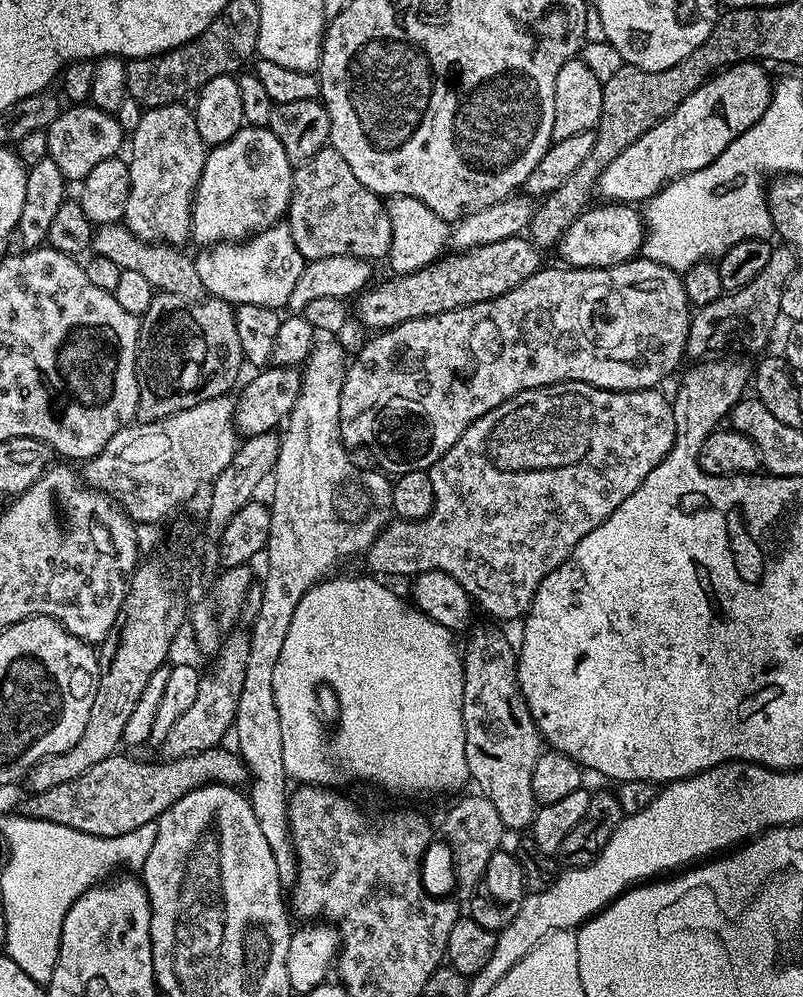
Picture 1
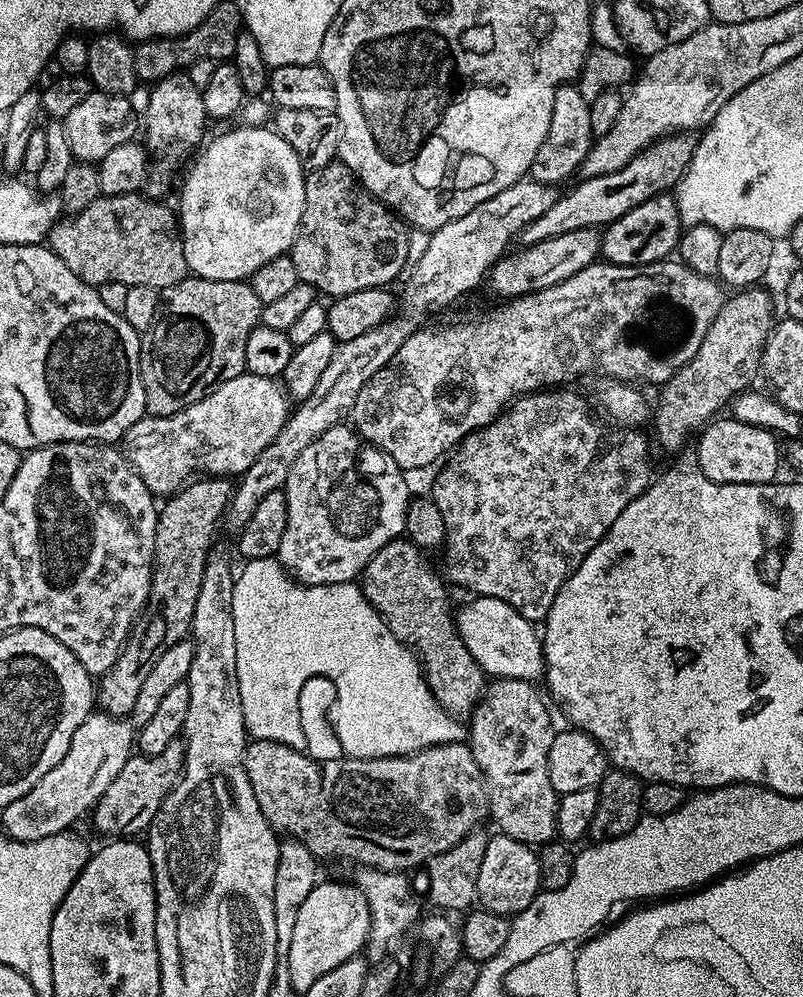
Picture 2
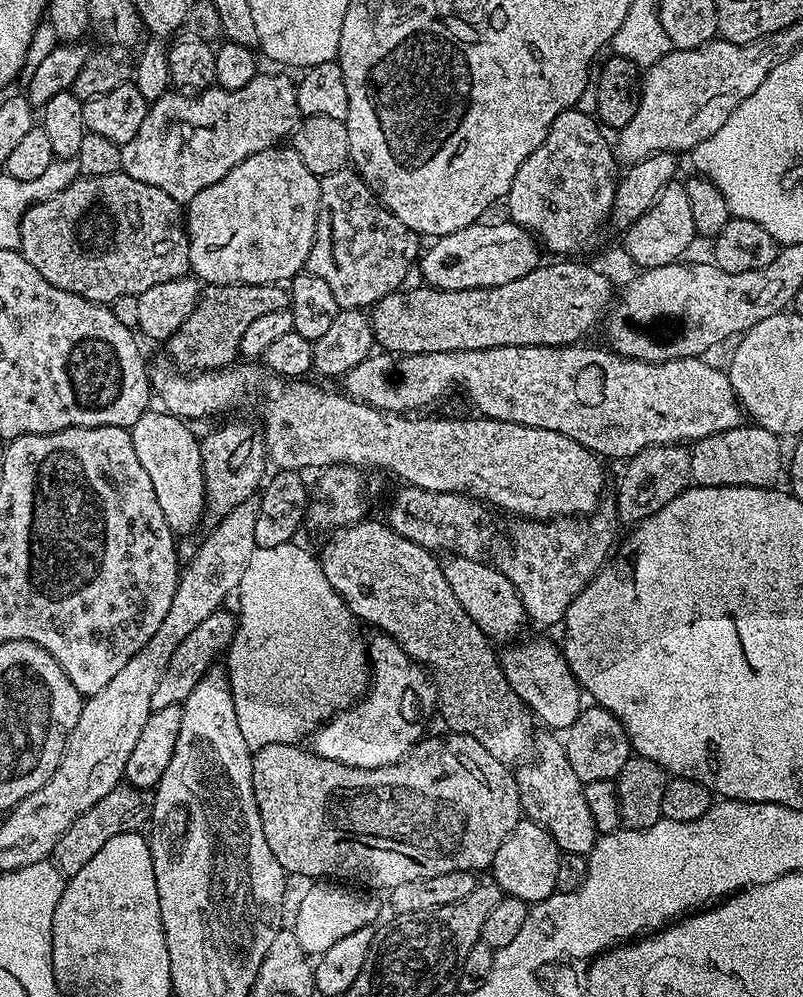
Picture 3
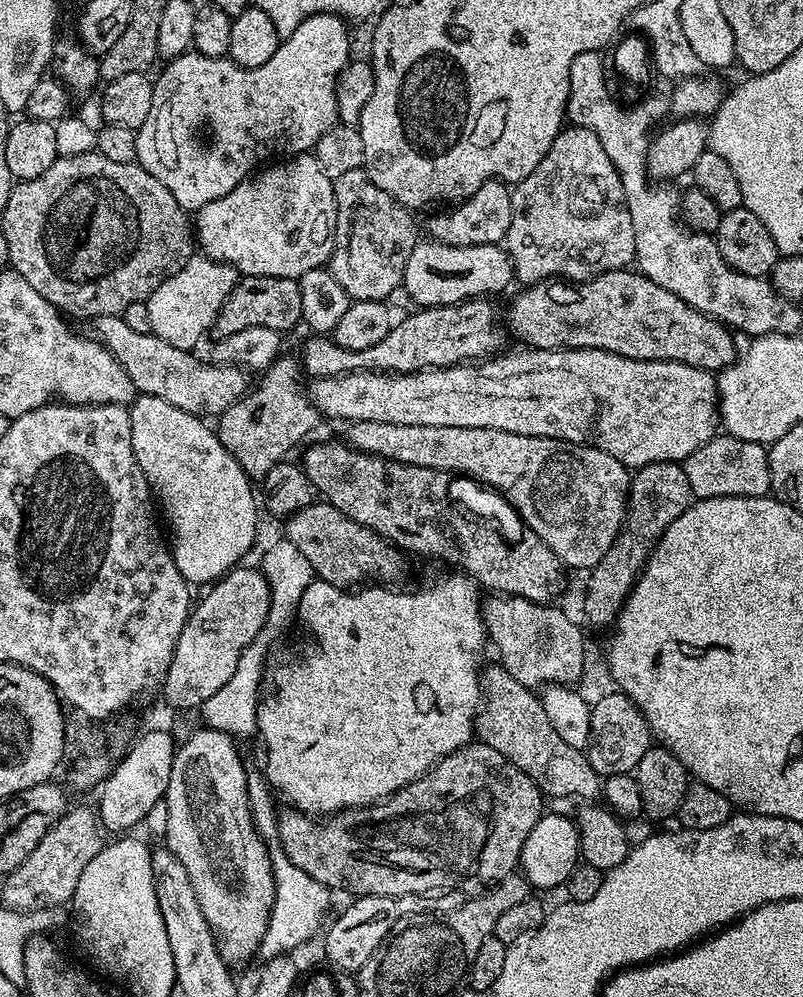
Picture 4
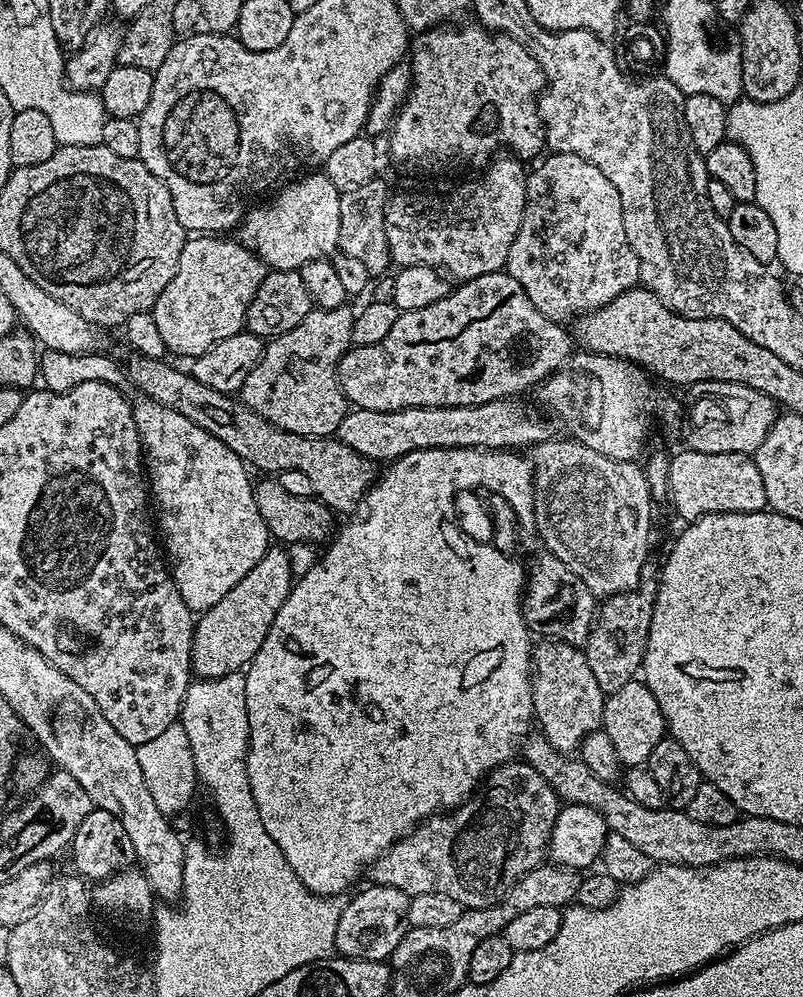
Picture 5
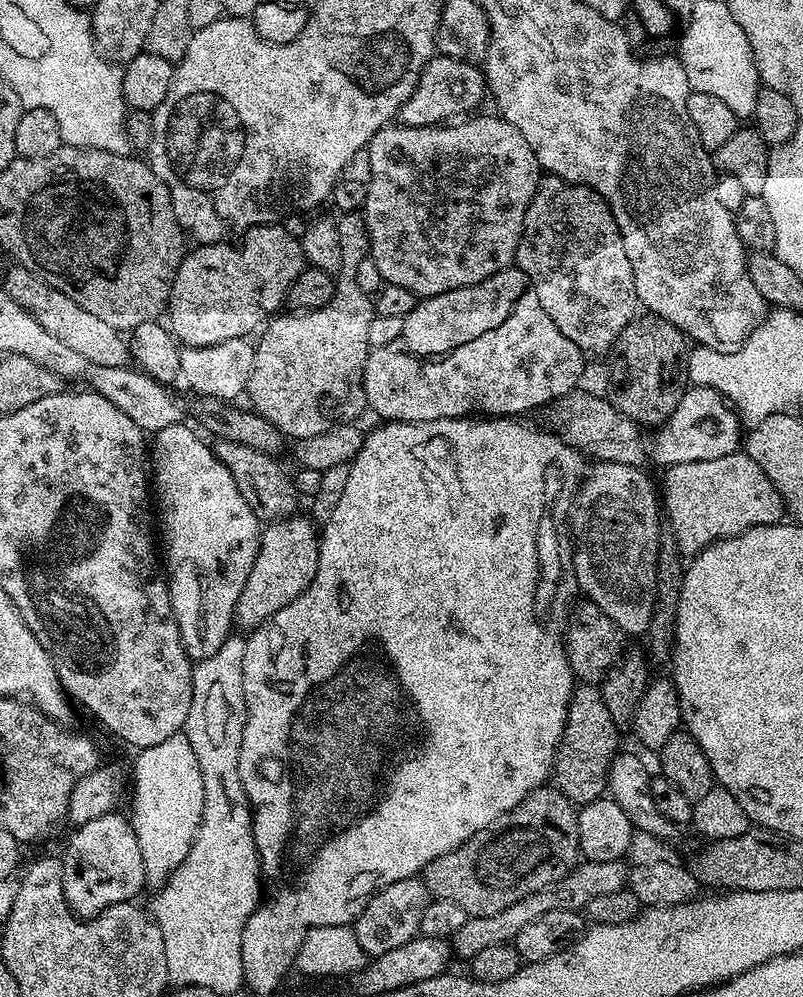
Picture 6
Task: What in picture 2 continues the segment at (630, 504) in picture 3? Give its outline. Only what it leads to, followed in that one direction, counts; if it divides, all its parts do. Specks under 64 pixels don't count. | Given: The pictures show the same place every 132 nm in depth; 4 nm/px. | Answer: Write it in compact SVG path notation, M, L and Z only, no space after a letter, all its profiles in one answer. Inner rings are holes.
M753 286L750 288L745 288L743 290L737 291L735 294L729 295L725 299L724 304L718 310L718 314L714 318L714 322L710 322L710 330L706 330L706 338L702 338L702 346L698 346L698 354L694 354L694 358L690 358L690 362L686 362L686 366L682 366L675 374L669 378L664 385L659 389L660 392L660 405L655 405L654 408L654 420L656 416L656 440L654 436L654 444L661 448L664 452L673 452L672 454L679 453L681 449L685 447L684 444L688 439L691 441L693 437L697 435L717 415L716 412L720 407L727 405L729 401L736 396L737 393L745 391L749 387L748 384L752 380L752 375L757 375L758 369L760 368L760 356L764 352L764 347L768 341L768 335L772 333L774 327L774 319L772 320L772 300L763 292L763 287Z

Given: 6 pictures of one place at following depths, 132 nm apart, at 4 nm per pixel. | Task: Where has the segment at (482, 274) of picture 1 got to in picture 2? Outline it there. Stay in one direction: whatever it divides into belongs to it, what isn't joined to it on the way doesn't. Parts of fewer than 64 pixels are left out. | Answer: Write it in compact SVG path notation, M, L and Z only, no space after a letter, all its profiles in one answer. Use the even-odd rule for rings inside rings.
M594 228L570 230L570 234L558 234L554 238L546 238L546 242L538 242L521 247L521 252L506 254L492 267L490 281L492 288L500 298L525 296L538 290L546 290L550 286L558 286L558 282L566 282L566 278L574 278L578 270L586 270L586 266L597 263L600 256L601 233Z

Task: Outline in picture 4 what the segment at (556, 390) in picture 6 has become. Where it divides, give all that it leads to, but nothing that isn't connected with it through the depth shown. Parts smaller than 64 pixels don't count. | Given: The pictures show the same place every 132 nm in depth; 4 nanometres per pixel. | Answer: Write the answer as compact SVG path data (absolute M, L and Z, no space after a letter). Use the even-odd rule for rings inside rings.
M488 298L445 304L442 308L420 308L404 321L393 323L390 334L370 350L346 350L324 334L312 334L298 351L300 367L309 377L344 376L347 372L421 372L424 368L453 368L456 364L491 358L505 347L502 312Z

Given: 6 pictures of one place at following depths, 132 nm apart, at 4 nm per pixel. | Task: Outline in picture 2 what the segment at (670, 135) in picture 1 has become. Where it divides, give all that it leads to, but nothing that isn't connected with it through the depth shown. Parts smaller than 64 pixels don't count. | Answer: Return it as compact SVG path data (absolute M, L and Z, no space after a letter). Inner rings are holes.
M691 135L665 136L639 152L633 160L626 162L622 170L614 174L602 174L598 178L580 180L577 188L570 189L565 196L564 193L557 195L554 206L550 206L546 214L534 218L530 226L520 231L519 243L524 246L537 244L558 234L570 234L570 230L599 229L614 223L618 218L622 218L622 214L634 210L634 206L642 206L642 202L675 189L687 172L688 165L692 163L693 147L694 140Z

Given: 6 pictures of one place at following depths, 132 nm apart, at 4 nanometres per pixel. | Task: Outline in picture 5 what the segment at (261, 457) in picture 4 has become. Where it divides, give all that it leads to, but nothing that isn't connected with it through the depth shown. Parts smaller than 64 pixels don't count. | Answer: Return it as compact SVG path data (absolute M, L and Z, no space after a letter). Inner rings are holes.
M345 306L343 308L317 308L313 307L310 314L306 314L306 318L302 318L302 322L298 322L298 326L294 326L294 330L286 330L286 334L281 336L271 337L265 343L264 353L258 362L258 366L254 366L254 370L250 370L250 374L246 374L246 382L241 386L238 396L244 401L246 406L250 406L250 410L254 410L262 418L266 418L266 422L270 422L276 428L286 430L290 434L306 434L307 436L332 436L338 430L338 426L342 422L344 415L350 411L348 399L344 397L342 386L336 377L338 370L338 362L348 352L349 348L353 347L352 342L352 317L353 309Z

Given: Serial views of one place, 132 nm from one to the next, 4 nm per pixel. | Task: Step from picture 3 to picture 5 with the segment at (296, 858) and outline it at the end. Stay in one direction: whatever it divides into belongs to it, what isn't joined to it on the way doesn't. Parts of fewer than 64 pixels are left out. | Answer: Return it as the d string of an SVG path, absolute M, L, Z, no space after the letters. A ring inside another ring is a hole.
M523 762L502 764L488 773L482 790L451 810L421 820L408 835L400 837L387 848L370 866L371 883L397 888L408 893L409 897L418 894L447 894L465 910L490 908L507 897L518 878L545 863L548 839L561 807L560 797L544 781L542 774L538 774L538 770Z

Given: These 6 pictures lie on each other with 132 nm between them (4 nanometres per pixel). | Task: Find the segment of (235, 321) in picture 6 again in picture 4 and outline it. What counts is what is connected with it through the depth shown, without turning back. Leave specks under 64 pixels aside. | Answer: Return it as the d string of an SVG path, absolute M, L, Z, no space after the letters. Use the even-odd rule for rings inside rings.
M194 254L158 290L149 294L146 301L150 310L150 326L153 336L162 338L162 342L170 342L178 350L192 352L195 344L212 332L212 323L218 318L218 310L226 302L230 290L234 290L238 279L235 268L228 264L223 264L217 260L212 260L203 254Z

